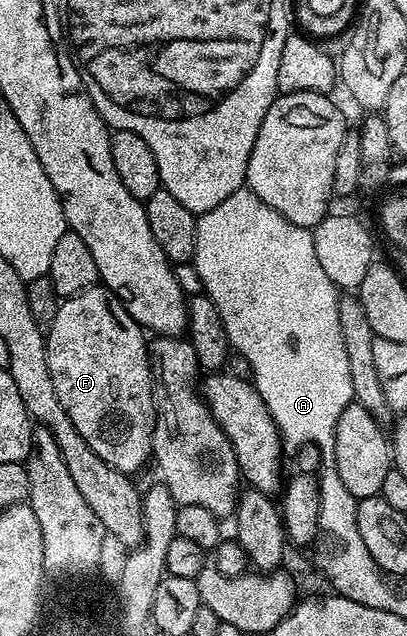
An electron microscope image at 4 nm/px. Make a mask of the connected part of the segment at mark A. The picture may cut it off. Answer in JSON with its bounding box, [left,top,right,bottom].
[192,188,354,452]

